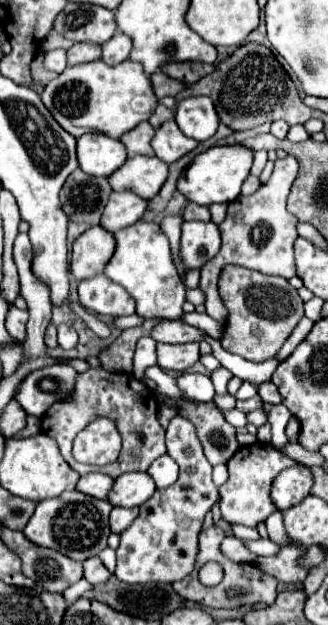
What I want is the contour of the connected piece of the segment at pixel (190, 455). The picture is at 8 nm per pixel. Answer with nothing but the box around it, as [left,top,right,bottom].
[114,415,218,583]

